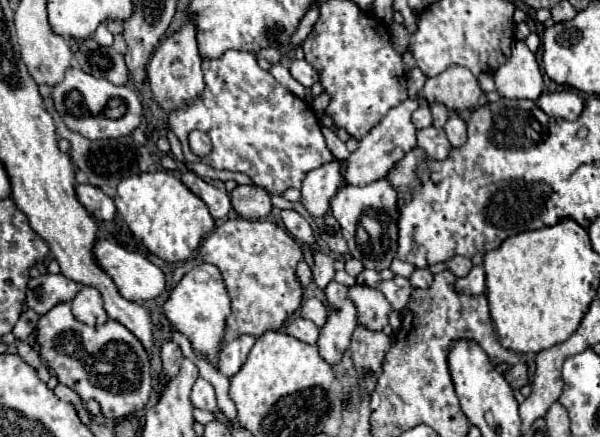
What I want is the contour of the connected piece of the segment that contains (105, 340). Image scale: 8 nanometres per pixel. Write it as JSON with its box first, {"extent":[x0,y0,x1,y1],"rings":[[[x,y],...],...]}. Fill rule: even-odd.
{"extent":[38,303,152,419],"rings":[[[62,303],[40,317],[38,345],[42,359],[58,381],[74,389],[82,401],[96,399],[106,419],[122,419],[146,405],[152,391],[150,357],[142,343],[118,321],[110,319],[104,325],[90,327],[72,315],[70,303]]]}

